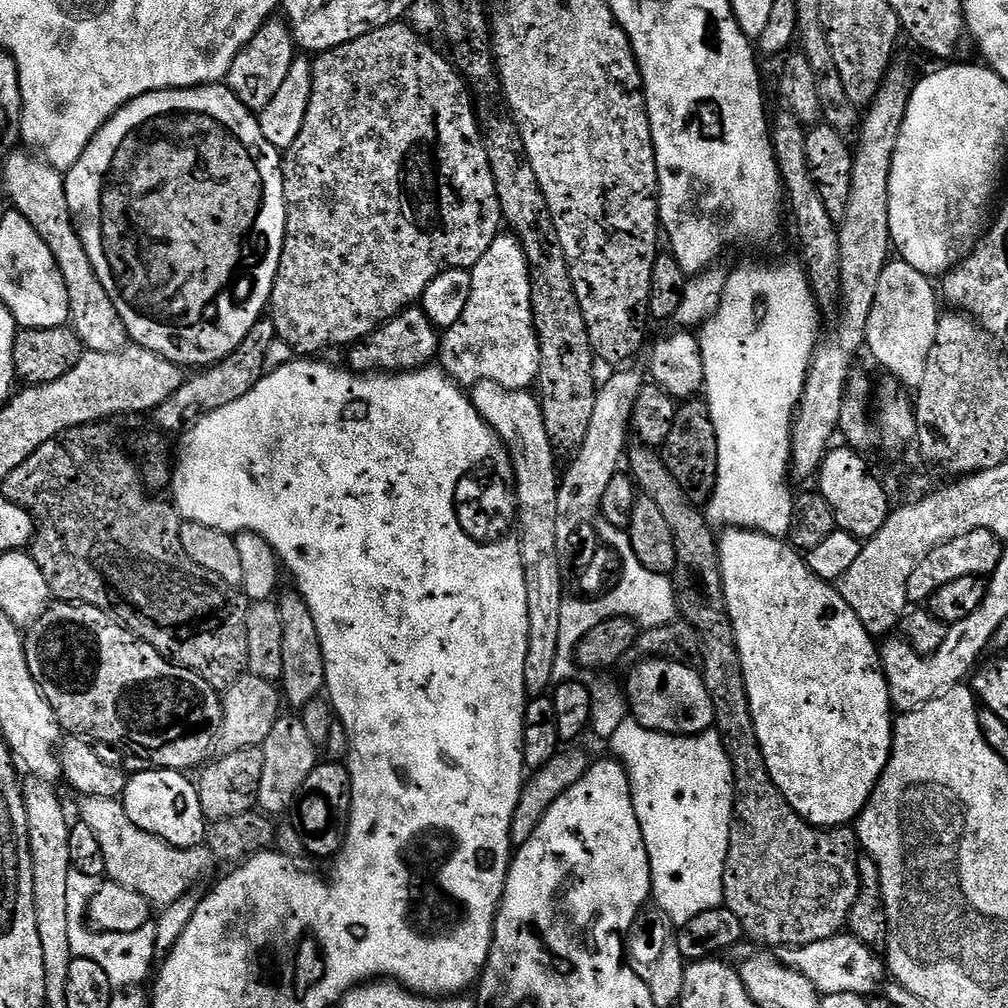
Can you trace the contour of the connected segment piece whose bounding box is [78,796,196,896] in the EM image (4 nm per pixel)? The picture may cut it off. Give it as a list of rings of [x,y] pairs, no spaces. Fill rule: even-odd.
[[[86,796],[79,802],[81,804],[78,819],[86,822],[86,826],[90,826],[90,830],[94,830],[94,838],[98,838],[98,846],[102,846],[104,871],[111,883],[121,884],[145,896],[150,892],[150,884],[174,884],[174,872],[194,872],[192,870],[194,868],[192,864],[196,862],[194,854],[182,854],[182,848],[170,846],[162,838],[158,838],[154,834],[146,834],[146,830],[138,830],[138,826],[134,826],[134,822],[130,822],[120,800]]]

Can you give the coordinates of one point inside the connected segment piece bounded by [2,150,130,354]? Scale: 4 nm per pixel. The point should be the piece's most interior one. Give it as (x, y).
(37, 191)

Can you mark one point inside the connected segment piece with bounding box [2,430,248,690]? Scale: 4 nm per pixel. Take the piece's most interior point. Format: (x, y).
(99, 542)

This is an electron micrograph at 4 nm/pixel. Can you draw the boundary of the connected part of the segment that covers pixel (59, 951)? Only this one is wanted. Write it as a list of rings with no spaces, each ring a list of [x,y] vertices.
[[[28,780],[24,784],[24,820],[28,823],[26,827],[26,839],[28,841],[28,850],[32,854],[32,877],[34,878],[34,906],[36,907],[36,921],[38,922],[38,938],[42,938],[42,962],[46,962],[46,994],[48,995],[47,1003],[49,1005],[56,1004],[56,1006],[63,1005],[64,990],[66,988],[66,978],[68,977],[68,970],[70,962],[74,959],[72,950],[72,943],[70,942],[70,930],[66,922],[66,882],[68,881],[68,873],[72,868],[70,862],[70,834],[68,833],[70,827],[70,819],[64,813],[64,804],[60,801],[60,796],[48,784],[43,784],[40,780]]]

